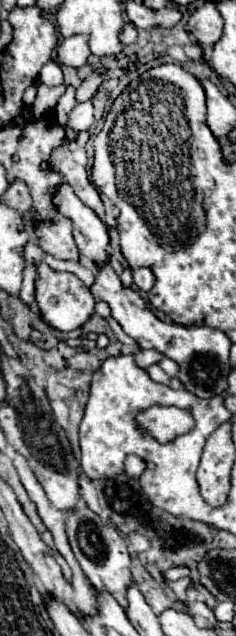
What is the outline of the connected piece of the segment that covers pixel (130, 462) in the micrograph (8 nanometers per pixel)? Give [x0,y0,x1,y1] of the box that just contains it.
[124,456,146,478]

